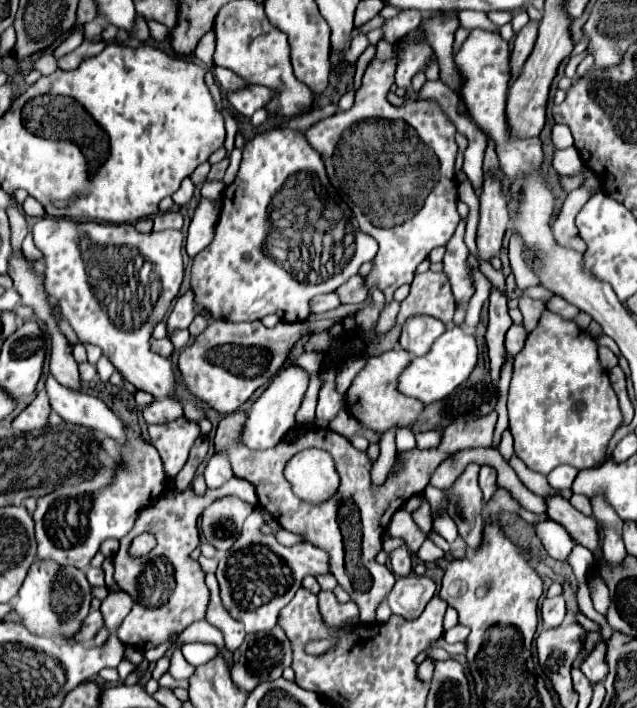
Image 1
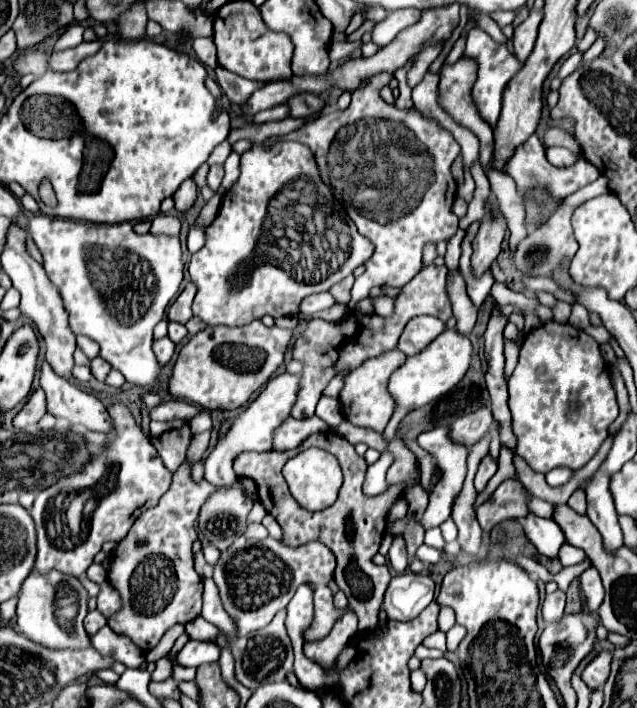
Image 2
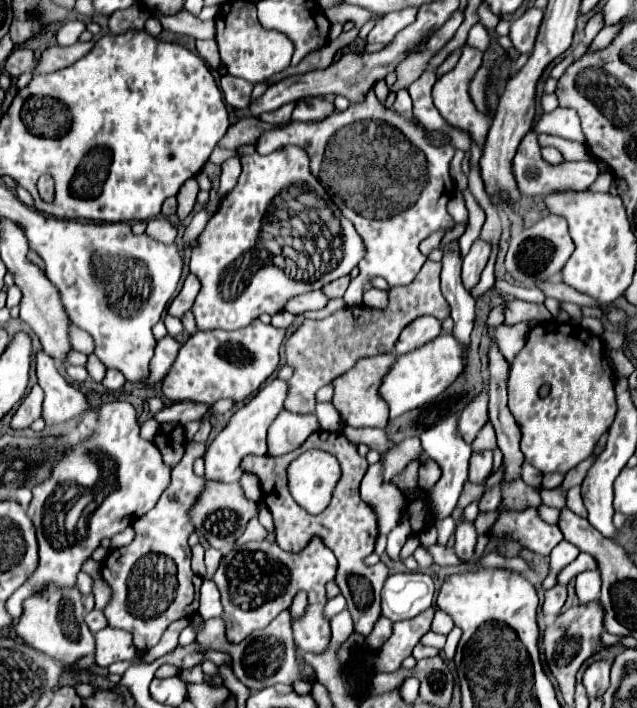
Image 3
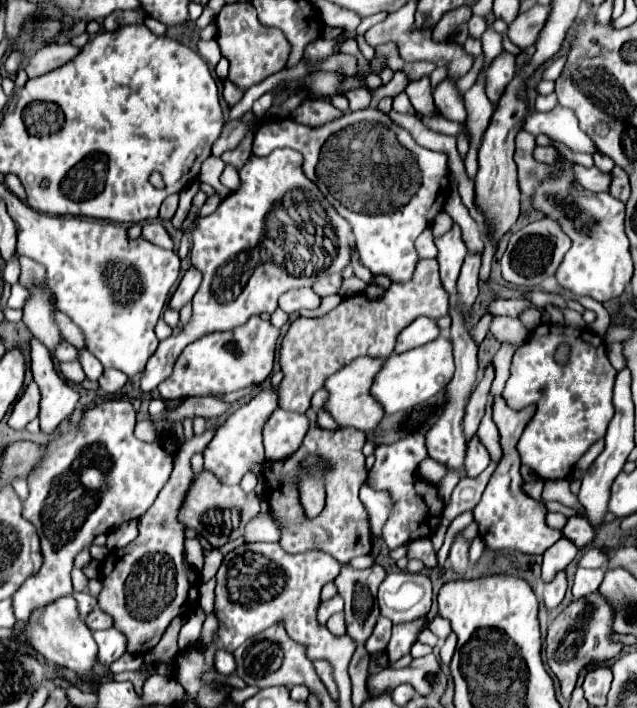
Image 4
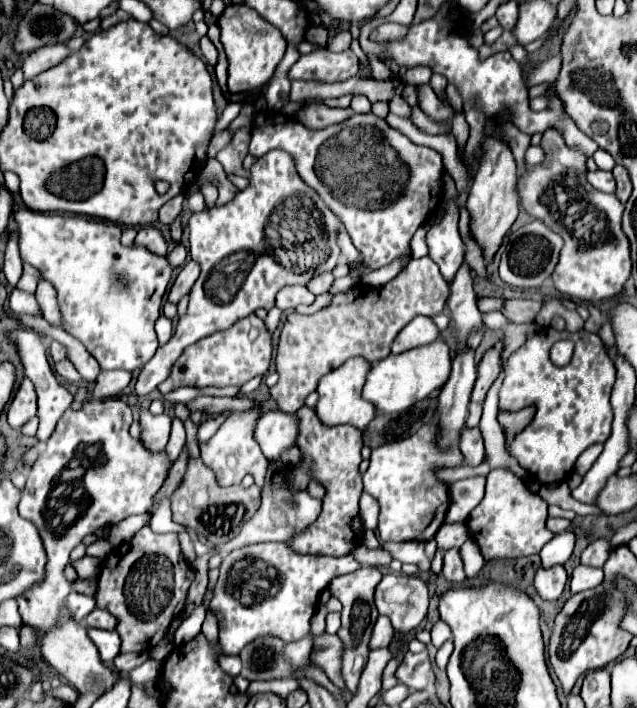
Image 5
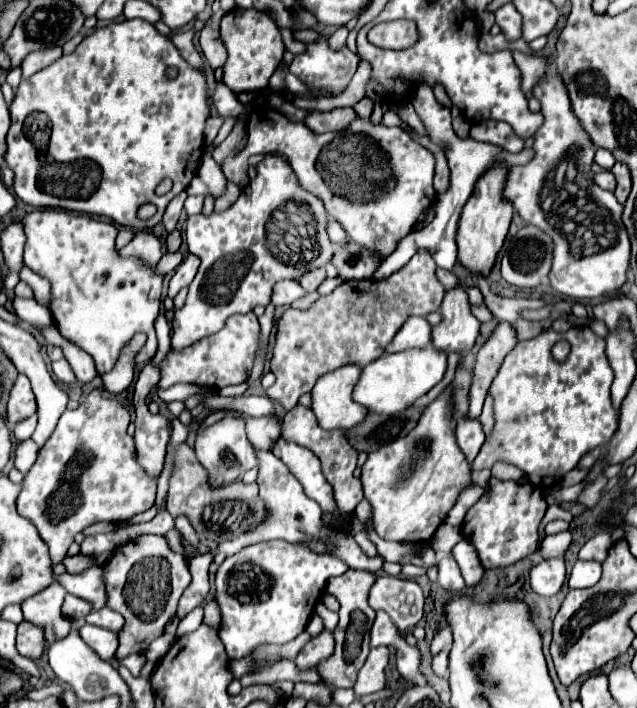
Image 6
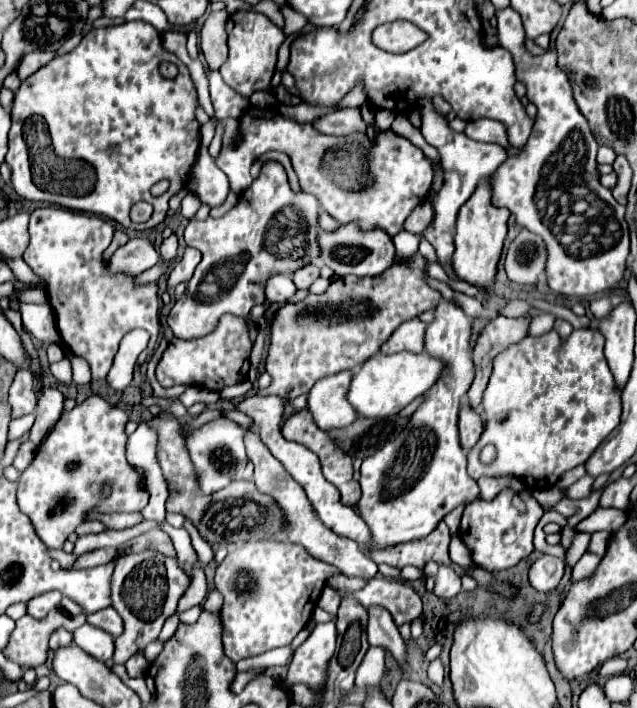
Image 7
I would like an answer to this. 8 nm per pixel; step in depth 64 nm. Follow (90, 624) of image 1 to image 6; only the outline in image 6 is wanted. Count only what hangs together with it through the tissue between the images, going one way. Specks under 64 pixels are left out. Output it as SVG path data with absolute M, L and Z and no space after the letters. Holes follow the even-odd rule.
M100 608L100 610L92 610L88 616L86 616L86 622L92 624L92 626L100 626L100 628L106 628L106 630L112 630L112 632L118 632L122 626L124 626L124 618L110 610L110 608Z

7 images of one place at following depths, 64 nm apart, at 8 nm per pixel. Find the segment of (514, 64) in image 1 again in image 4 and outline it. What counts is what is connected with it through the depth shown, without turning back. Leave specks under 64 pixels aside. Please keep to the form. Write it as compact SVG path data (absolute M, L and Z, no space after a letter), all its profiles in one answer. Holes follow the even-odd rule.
M534 4L528 12L518 14L516 20L508 26L508 38L522 50L532 46L544 28L544 22L550 14L550 6L538 6Z

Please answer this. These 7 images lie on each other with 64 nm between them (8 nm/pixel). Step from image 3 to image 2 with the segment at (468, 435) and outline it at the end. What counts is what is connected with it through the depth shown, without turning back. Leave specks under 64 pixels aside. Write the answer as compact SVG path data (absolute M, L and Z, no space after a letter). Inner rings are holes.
M484 408L484 412L472 412L472 416L462 416L452 424L450 440L472 448L480 438L488 434L492 424L494 424L494 416L490 408Z

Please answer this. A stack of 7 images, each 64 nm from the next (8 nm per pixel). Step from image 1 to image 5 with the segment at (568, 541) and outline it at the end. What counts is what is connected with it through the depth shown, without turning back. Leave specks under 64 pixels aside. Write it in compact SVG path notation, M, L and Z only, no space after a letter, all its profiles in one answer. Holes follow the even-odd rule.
M534 406L524 408L520 412L498 412L498 422L506 436L506 442L512 442L532 422L535 412ZM496 468L490 470L486 494L482 502L470 512L466 524L470 526L472 538L478 542L484 560L530 556L538 554L554 538L554 534L546 528L546 508L548 504L538 494L532 494L512 470Z

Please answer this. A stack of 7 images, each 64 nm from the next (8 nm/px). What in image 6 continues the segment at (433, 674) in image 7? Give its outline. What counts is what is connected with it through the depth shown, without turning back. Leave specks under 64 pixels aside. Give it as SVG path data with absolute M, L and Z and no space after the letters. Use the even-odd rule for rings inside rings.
M444 648L440 654L436 654L434 656L434 660L432 660L432 668L434 668L434 672L438 674L438 676L446 676L448 674L448 652L450 652L450 648Z

